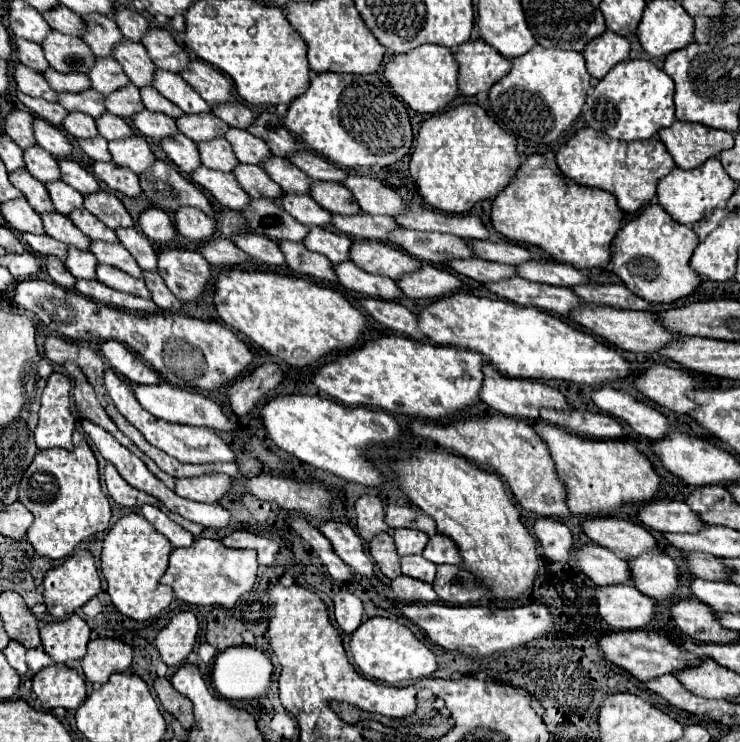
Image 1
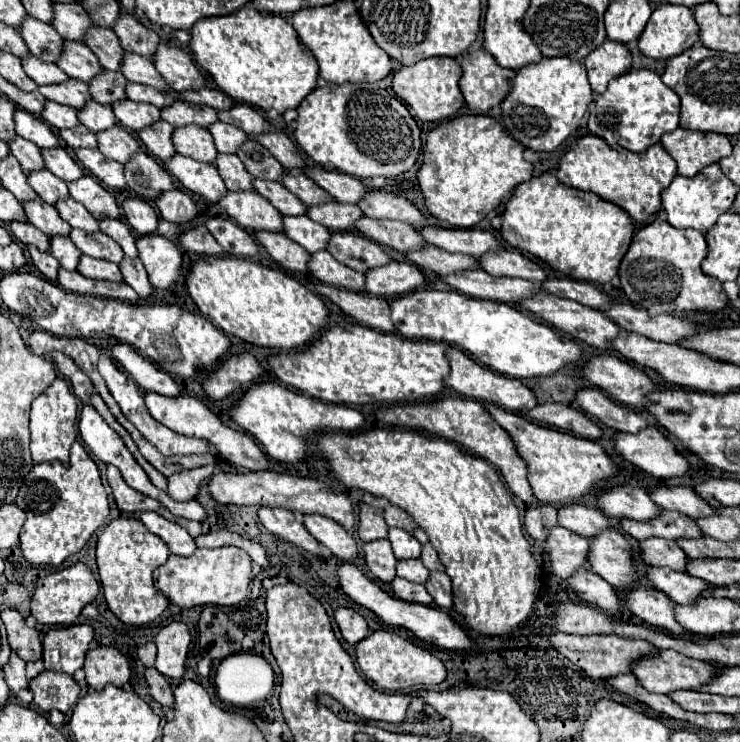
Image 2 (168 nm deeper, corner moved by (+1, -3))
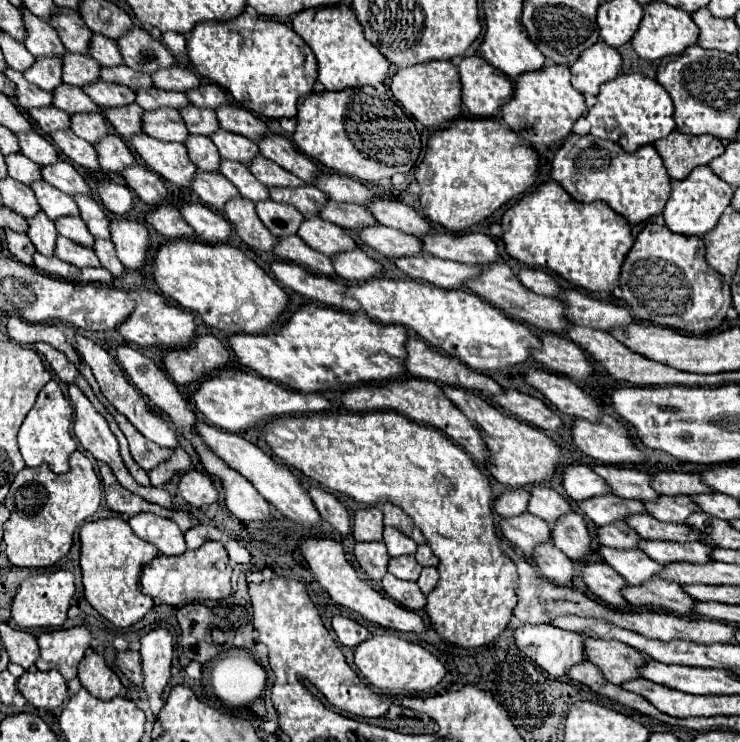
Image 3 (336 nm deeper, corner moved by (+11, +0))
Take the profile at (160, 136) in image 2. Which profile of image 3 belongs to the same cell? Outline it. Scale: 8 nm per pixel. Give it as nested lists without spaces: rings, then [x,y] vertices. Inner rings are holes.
[[[127,104],[125,108],[113,108],[113,110],[103,110],[101,114],[105,116],[105,120],[117,130],[119,136],[123,136],[125,140],[129,140],[133,134],[137,134],[141,130],[141,106]]]

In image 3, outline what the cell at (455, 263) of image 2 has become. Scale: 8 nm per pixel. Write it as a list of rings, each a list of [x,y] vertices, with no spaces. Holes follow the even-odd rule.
[[[373,224],[357,230],[357,238],[383,256],[415,256],[423,252],[421,242],[415,236],[397,232],[395,228],[381,224]]]

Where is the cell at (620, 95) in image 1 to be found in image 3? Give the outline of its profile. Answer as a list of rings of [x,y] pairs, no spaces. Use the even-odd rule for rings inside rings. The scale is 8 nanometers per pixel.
[[[621,74],[615,80],[601,84],[597,104],[589,108],[587,120],[591,122],[591,136],[621,142],[625,152],[635,152],[675,130],[671,96],[657,80],[643,74]]]

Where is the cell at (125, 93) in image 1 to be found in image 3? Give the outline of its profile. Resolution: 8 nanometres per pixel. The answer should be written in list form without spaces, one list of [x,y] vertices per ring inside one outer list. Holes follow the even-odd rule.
[[[65,52],[63,56],[63,82],[73,86],[85,86],[99,78],[101,66],[87,54],[71,54]]]

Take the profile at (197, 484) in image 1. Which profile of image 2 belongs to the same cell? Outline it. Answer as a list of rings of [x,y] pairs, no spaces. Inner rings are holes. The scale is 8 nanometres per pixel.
[[[211,465],[175,473],[175,475],[171,475],[171,477],[167,479],[167,481],[169,481],[167,493],[169,493],[175,501],[191,501],[191,499],[197,497],[199,489],[203,487],[203,483],[207,483],[207,481],[211,479],[213,473],[215,473],[215,467],[211,467]]]

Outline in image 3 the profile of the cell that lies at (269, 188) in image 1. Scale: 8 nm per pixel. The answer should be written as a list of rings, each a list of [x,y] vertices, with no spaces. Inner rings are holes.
[[[189,134],[185,140],[185,148],[189,152],[189,158],[193,160],[193,164],[205,172],[217,172],[219,170],[219,152],[215,148],[215,144],[211,142],[211,138],[207,136],[193,136]]]

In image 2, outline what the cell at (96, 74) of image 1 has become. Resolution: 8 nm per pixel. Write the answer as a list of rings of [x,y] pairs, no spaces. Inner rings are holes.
[[[65,41],[65,51],[57,61],[57,65],[63,71],[67,71],[69,77],[85,83],[89,83],[95,75],[103,71],[97,55],[91,53],[91,49],[87,49],[85,43],[73,43],[73,41]]]

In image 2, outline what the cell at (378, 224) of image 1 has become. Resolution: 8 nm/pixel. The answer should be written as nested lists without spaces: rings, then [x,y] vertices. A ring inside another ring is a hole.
[[[337,201],[309,207],[307,215],[331,231],[355,231],[355,223],[363,219],[363,211],[357,205],[345,205]]]

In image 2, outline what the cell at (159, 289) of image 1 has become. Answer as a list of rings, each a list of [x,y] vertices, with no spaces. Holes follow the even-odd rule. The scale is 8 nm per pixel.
[[[125,257],[119,267],[121,267],[121,273],[123,273],[123,277],[125,277],[125,283],[131,285],[131,287],[137,291],[139,297],[147,299],[147,297],[153,295],[151,281],[147,279],[147,271],[145,271],[145,267],[143,267],[143,263],[141,263],[139,259],[129,259],[129,257]]]

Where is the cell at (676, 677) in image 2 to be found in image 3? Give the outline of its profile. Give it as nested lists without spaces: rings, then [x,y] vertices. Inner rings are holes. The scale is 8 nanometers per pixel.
[[[589,638],[585,642],[585,660],[595,664],[611,684],[623,684],[637,678],[637,670],[645,664],[645,658],[627,644],[599,638]]]

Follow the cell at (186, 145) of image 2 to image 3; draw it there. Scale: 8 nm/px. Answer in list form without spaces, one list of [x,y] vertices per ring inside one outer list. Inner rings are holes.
[[[159,108],[157,112],[143,112],[143,132],[165,140],[165,142],[185,142],[187,138],[187,128],[177,110],[173,108]]]

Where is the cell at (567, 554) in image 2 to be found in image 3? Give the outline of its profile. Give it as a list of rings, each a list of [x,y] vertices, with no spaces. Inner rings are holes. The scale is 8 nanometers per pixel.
[[[523,512],[521,516],[513,516],[513,518],[501,518],[499,528],[501,534],[513,546],[517,546],[527,558],[533,554],[533,548],[537,544],[551,540],[551,530],[547,522],[529,512]]]

